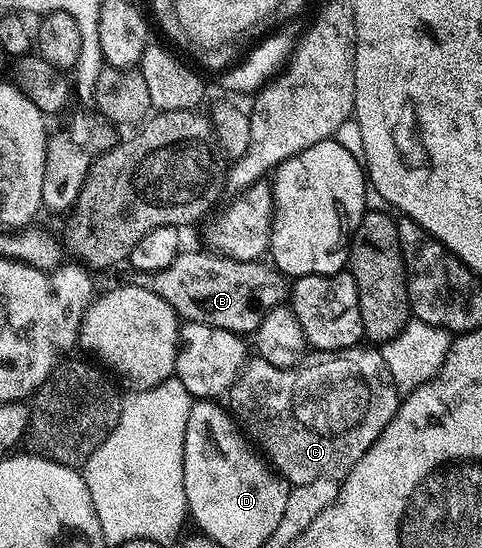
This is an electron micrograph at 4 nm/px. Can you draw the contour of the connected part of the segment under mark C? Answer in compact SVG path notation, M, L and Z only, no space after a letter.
M376 346L364 347L343 348L342 350L334 350L333 352L313 351L296 368L270 366L270 362L256 358L245 367L239 379L228 389L226 393L226 407L228 411L232 413L236 423L246 433L249 441L254 442L255 447L263 453L267 463L275 471L279 472L288 481L289 485L295 486L305 484L306 482L314 482L318 478L343 478L347 476L348 471L354 466L354 462L358 462L358 458L362 458L366 454L366 450L370 450L370 446L374 446L378 434L382 434L382 430L386 430L386 426L394 418L396 407L398 407L402 399L401 393L390 378L390 370L382 358L380 348Z

